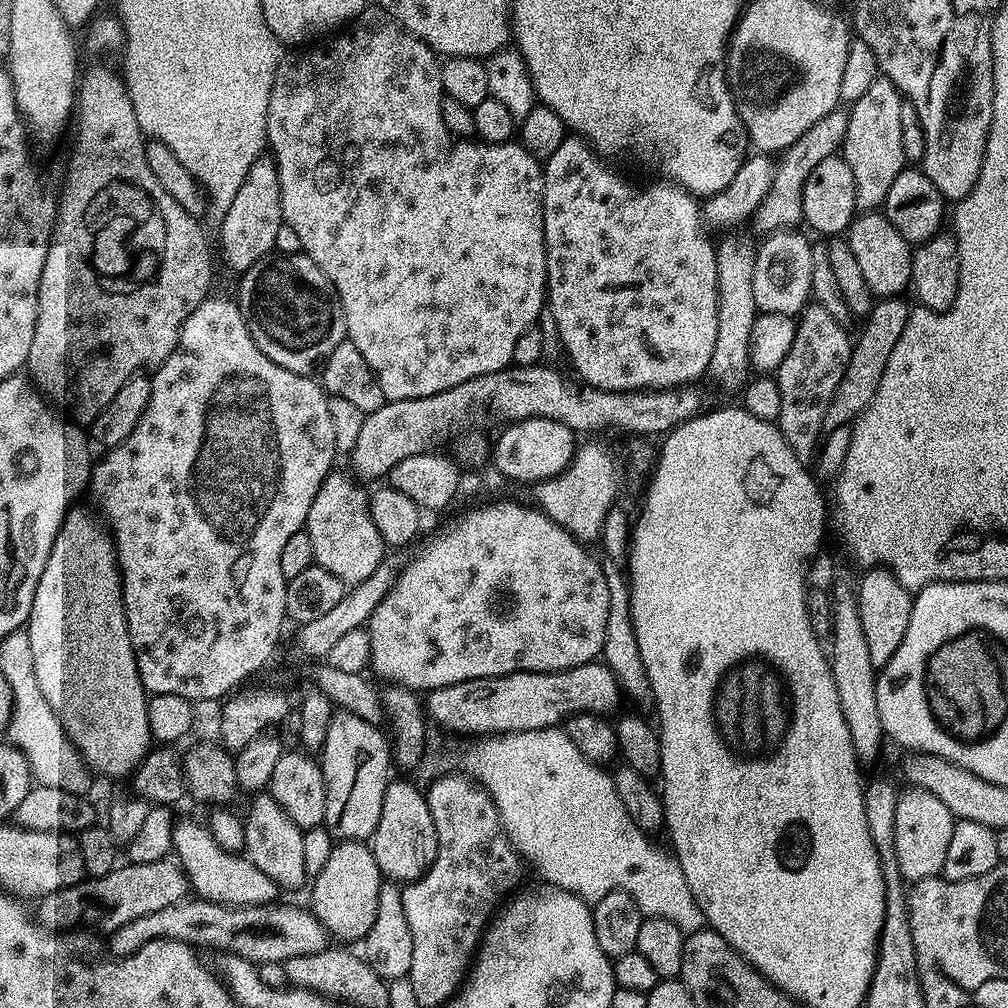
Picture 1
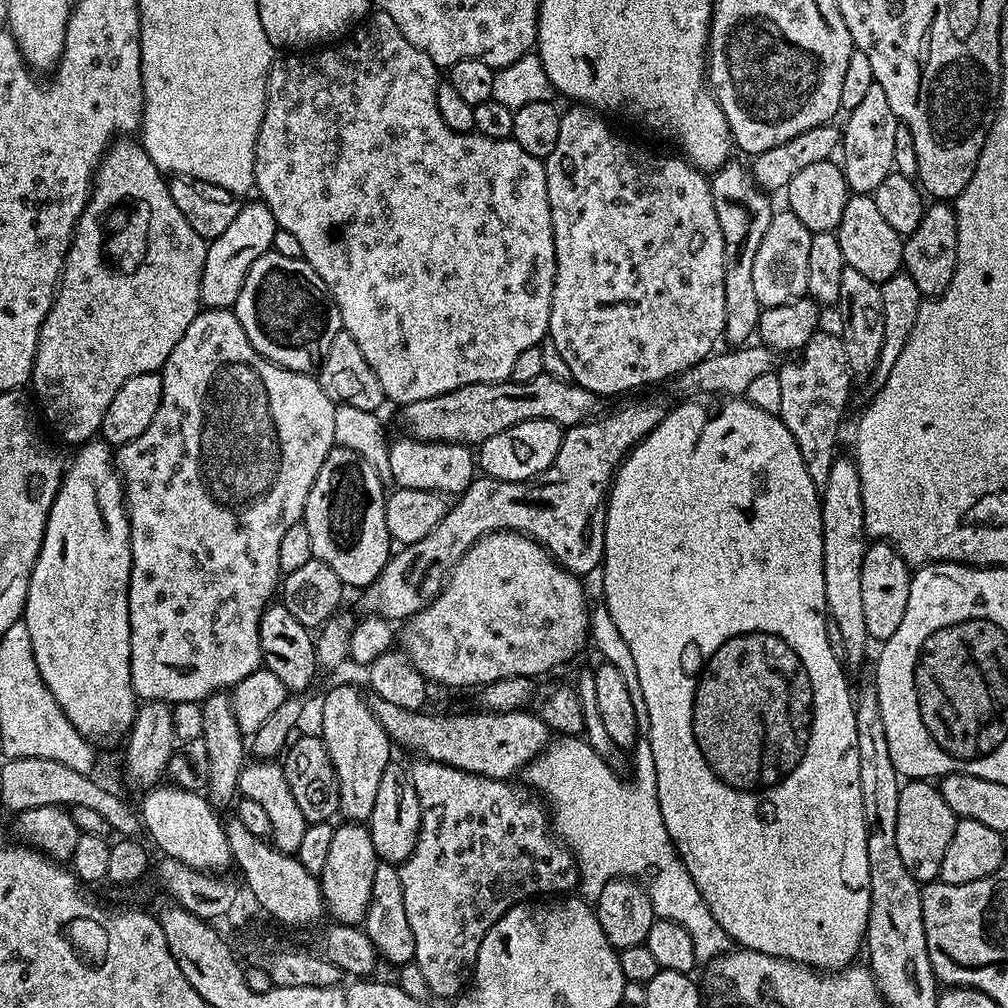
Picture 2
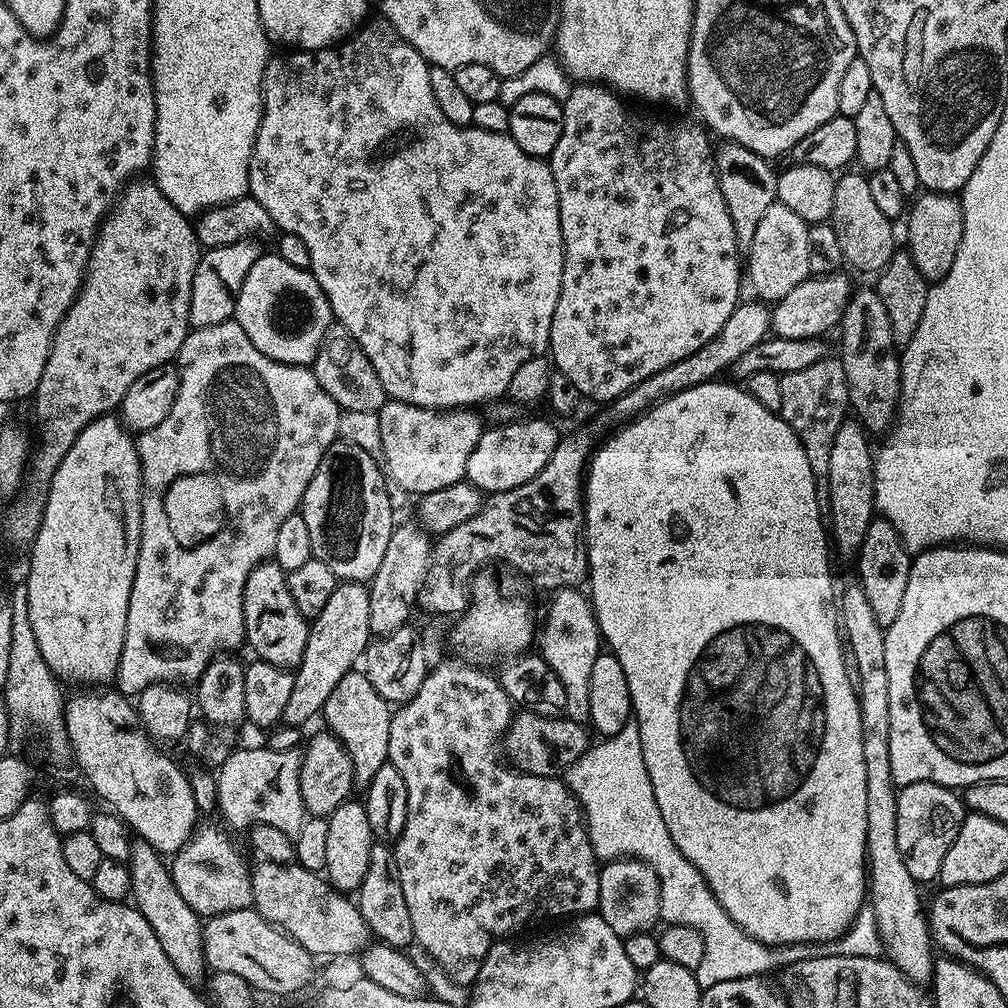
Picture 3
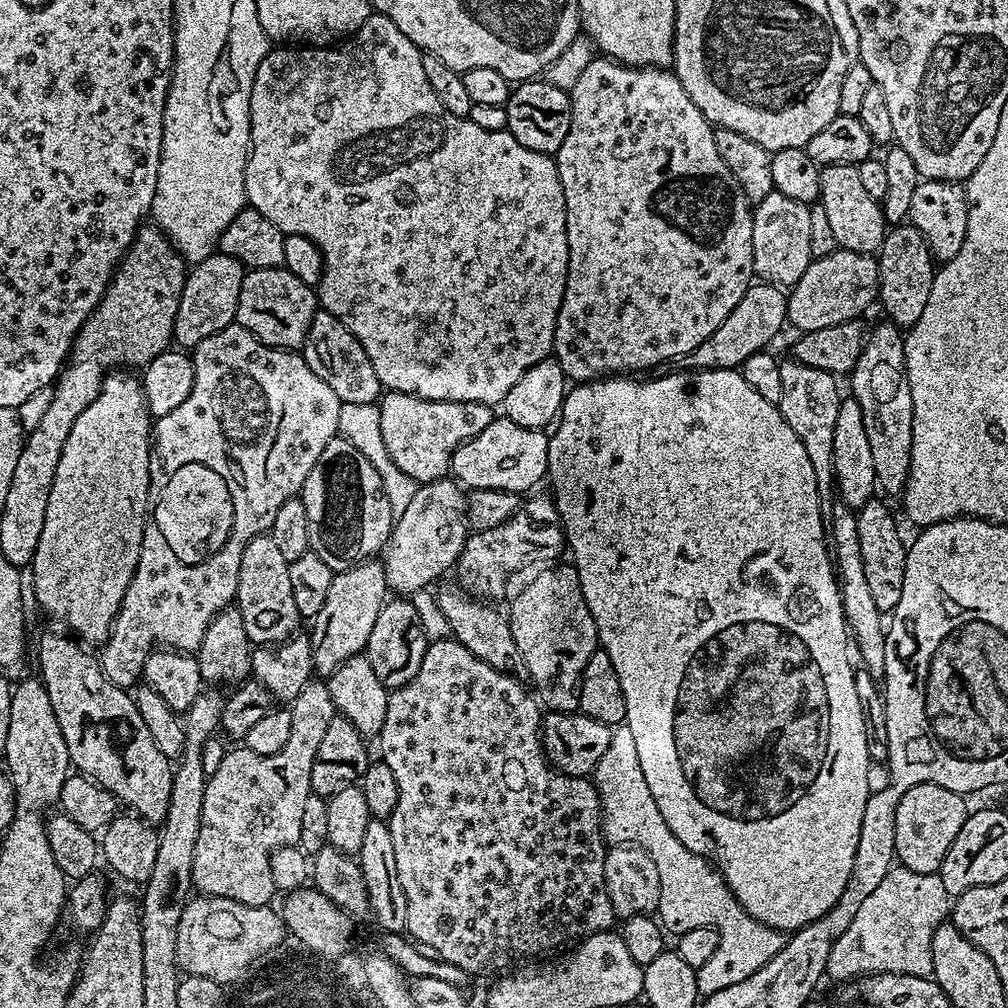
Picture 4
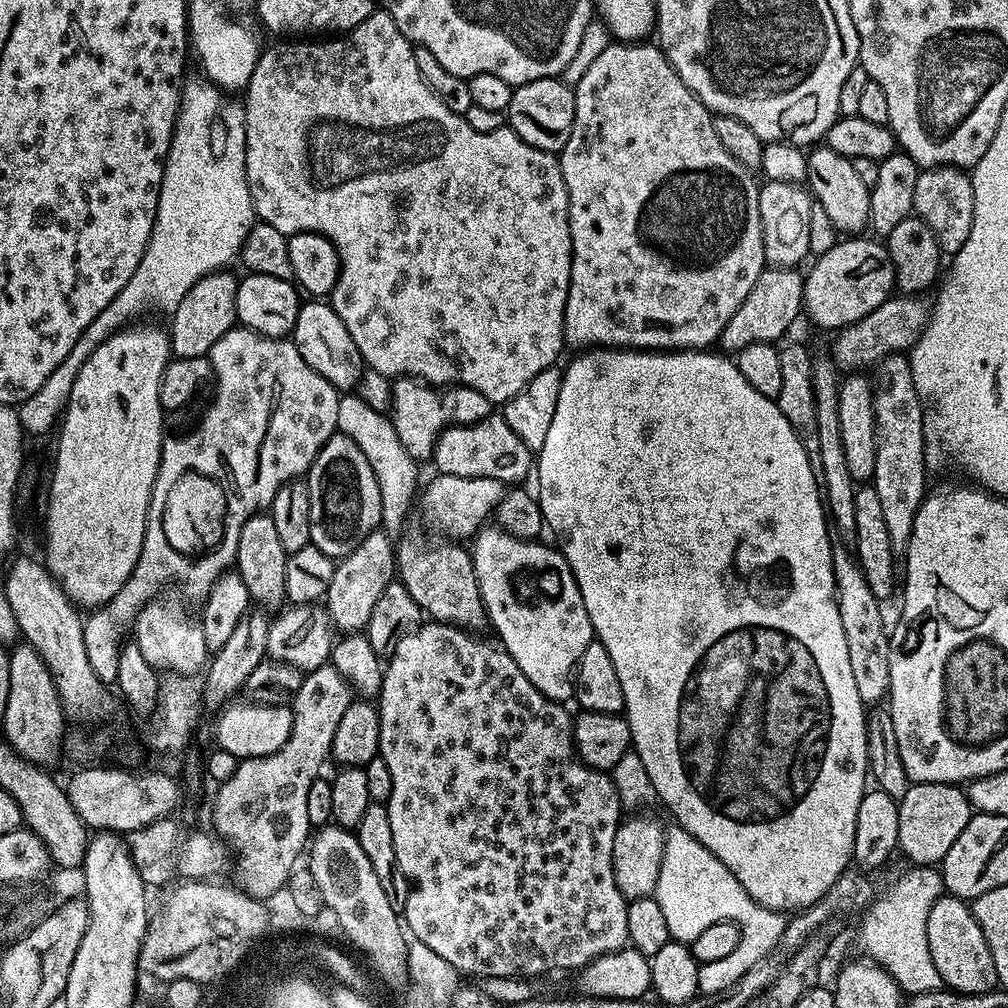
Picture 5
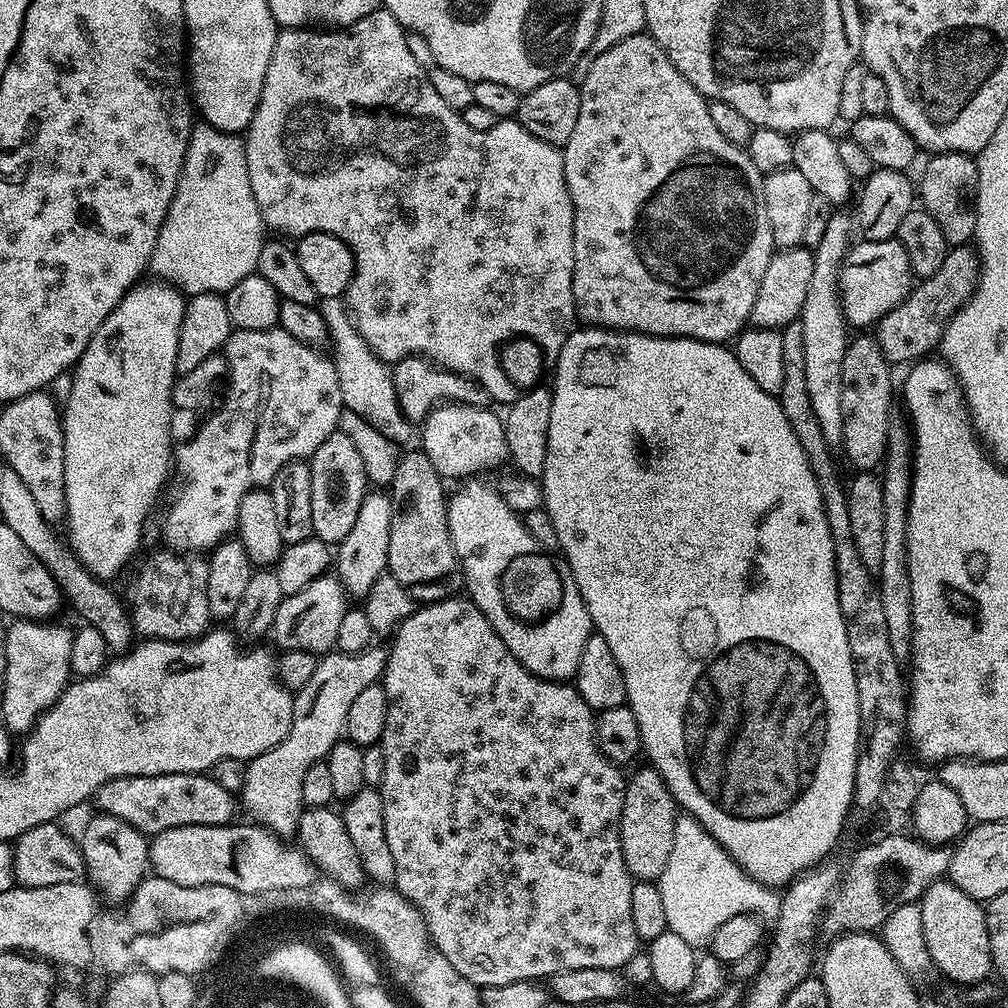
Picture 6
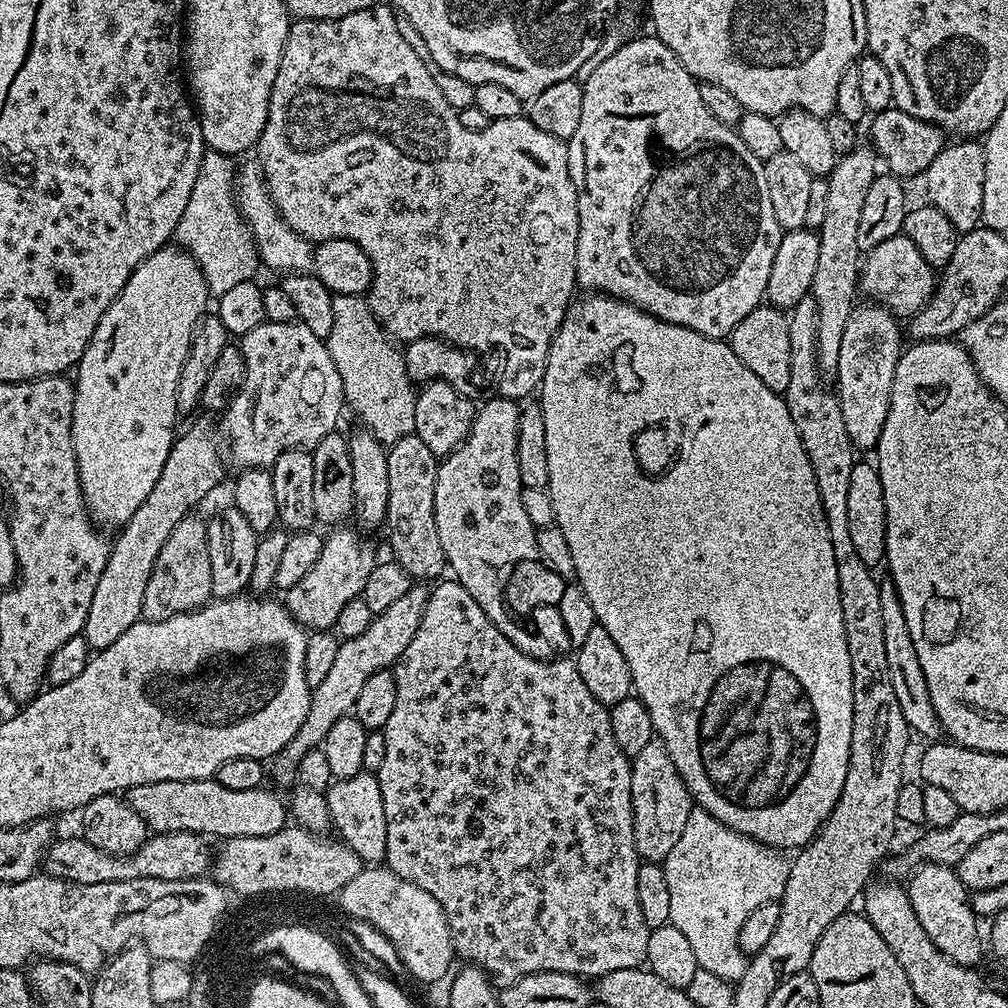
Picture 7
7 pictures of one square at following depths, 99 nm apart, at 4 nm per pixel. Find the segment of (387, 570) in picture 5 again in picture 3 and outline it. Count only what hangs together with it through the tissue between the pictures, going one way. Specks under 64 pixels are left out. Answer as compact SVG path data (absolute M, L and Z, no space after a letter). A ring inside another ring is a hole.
M340 582L337 583L334 594L326 602L322 614L311 621L308 629L308 641L306 650L302 654L302 662L294 670L294 690L290 690L290 702L286 702L283 723L288 726L304 726L304 723L312 715L323 709L326 698L334 691L334 686L346 678L348 672L353 671L361 663L364 651L367 650L370 637L373 635L370 630L370 594L368 584L364 582Z

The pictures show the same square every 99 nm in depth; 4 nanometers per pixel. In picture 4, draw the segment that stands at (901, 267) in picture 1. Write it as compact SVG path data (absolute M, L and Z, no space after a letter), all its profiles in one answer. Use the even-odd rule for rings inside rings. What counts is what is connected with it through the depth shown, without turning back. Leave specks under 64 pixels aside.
M823 165L820 170L820 198L818 202L826 210L837 249L845 248L866 256L879 253L886 231L884 210L881 201L870 198L870 193L865 190L862 178L858 178L857 165Z

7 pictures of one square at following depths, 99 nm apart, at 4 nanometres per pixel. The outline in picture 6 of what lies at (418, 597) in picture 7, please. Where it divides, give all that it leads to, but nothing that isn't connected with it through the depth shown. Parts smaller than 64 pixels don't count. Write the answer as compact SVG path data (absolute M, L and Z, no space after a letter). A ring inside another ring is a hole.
M369 646L362 652L342 652L333 650L317 663L314 675L310 677L310 682L302 686L300 692L295 693L292 702L292 725L282 738L278 746L266 750L260 756L247 761L245 770L245 782L238 793L238 804L249 821L255 822L259 827L267 828L270 832L275 832L281 838L292 838L296 835L296 827L300 822L300 814L305 806L302 802L302 778L306 778L306 770L310 766L321 763L327 757L328 751L344 736L346 726L346 714L350 714L350 706L366 686L377 683L384 672L384 667L389 667L390 652L384 648Z

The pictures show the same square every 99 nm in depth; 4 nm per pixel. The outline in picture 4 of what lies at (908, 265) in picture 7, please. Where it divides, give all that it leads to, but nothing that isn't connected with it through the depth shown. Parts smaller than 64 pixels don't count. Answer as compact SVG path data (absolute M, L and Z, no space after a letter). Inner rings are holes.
M842 248L828 256L815 257L806 274L787 293L787 323L801 333L861 319L863 312L877 303L879 290L880 266L875 255L866 256Z

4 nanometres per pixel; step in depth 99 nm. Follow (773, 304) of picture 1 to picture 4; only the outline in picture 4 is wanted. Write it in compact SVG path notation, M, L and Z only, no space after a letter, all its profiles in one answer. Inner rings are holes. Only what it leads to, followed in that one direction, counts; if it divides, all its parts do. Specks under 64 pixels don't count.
M772 191L766 198L755 201L752 209L752 271L757 281L775 284L781 290L791 289L792 285L806 274L812 265L810 254L810 207L802 202L794 202L794 198L786 198L786 194Z

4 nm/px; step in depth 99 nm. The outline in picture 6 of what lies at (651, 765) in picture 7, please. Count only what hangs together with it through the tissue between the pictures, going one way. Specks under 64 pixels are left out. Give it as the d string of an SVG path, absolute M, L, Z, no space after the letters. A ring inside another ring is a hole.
M651 766L643 767L633 776L629 775L626 780L620 819L620 841L622 858L633 881L656 882L659 881L662 870L666 870L666 862L670 862L670 850L674 850L678 805L656 769Z

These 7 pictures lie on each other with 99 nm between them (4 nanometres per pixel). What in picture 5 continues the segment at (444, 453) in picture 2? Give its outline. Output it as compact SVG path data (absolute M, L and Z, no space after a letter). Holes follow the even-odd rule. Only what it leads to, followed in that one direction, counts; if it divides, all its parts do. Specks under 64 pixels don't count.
M401 376L391 381L392 402L390 419L398 439L408 455L417 462L431 461L438 438L444 429L453 424L476 424L493 415L494 405L486 394L478 394L473 388L459 386L433 386L415 376Z

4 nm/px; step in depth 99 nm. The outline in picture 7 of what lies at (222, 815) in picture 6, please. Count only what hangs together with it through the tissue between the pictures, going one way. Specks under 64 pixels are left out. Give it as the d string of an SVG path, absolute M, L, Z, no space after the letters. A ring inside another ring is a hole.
M209 778L207 780L167 780L166 782L146 782L142 786L134 786L127 789L126 799L128 804L134 809L137 814L146 822L146 826L153 833L158 832L195 832L205 838L211 838L211 836L220 836L221 841L229 840L230 838L262 838L266 834L274 834L278 830L282 830L286 827L286 821L289 819L290 812L284 804L275 796L272 792L267 792L264 786L259 786L254 789L246 790L228 790L226 787L220 785L215 778Z

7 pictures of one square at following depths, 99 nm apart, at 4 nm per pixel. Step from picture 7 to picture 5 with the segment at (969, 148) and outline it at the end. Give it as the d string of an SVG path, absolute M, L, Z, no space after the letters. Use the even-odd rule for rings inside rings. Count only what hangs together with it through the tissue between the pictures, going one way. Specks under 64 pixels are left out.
M926 168L918 174L918 183L914 186L914 212L930 230L934 230L934 238L938 242L941 253L955 254L966 246L966 238L970 238L970 226L974 222L974 186L972 177L963 168Z

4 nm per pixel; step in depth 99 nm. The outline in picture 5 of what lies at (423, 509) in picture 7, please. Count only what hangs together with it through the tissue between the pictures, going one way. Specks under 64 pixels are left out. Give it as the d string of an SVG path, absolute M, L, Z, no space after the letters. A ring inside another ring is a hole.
M412 532L408 536L408 540L403 540L401 539L395 545L398 580L399 583L406 586L410 598L414 598L414 602L418 602L421 613L433 621L441 624L455 624L465 630L480 630L476 628L485 627L486 613L482 594L478 590L478 578L474 574L471 551L460 542L423 544L424 536L420 532Z

